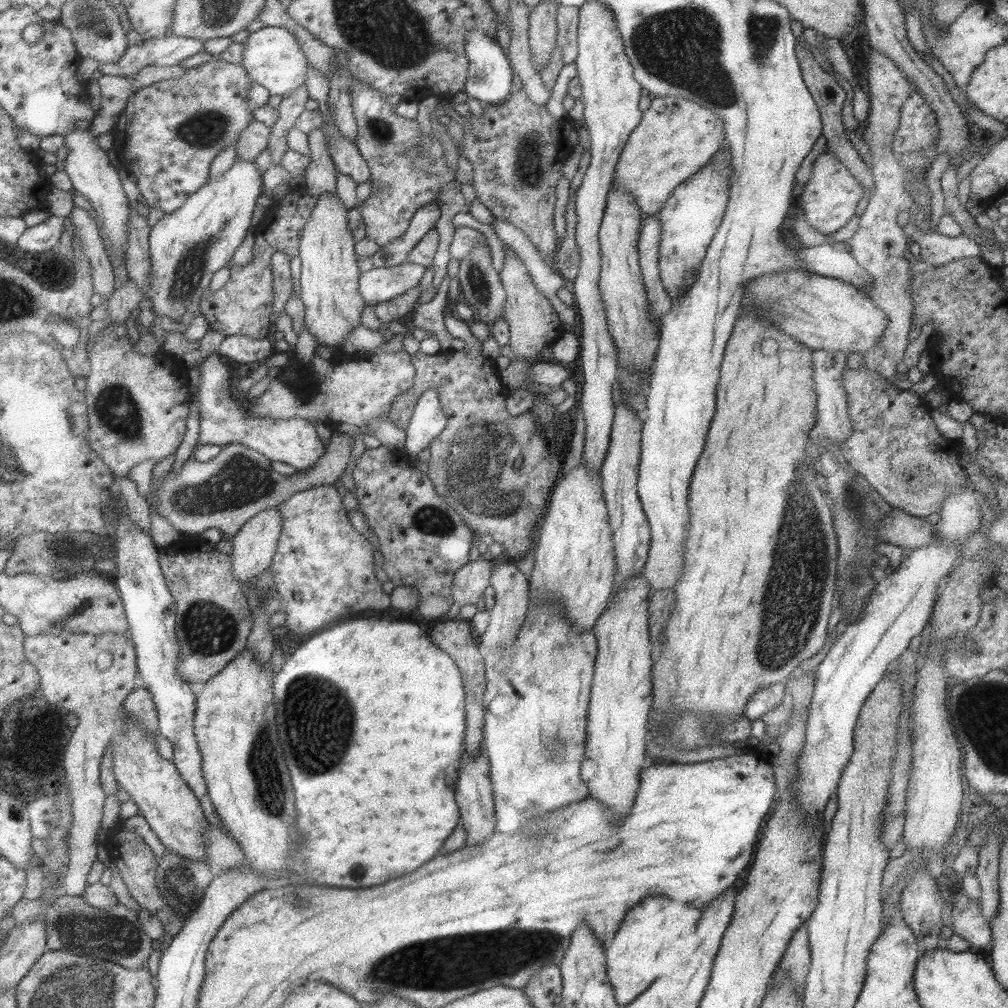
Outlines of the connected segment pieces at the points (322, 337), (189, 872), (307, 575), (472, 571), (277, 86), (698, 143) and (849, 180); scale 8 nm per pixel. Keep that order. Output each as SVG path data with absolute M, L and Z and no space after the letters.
M328 192L318 196L299 237L299 298L305 307L305 329L313 335L324 355L341 349L349 331L360 326L361 311L366 306L357 292L360 272L357 269L357 255L353 253L351 232L347 229L345 212L348 210Z
M169 850L158 858L155 873L157 890L173 908L173 914L178 914L182 924L193 905L199 904L203 891L214 877L208 867L201 860L187 860Z
M320 484L291 494L276 506L282 516L282 523L278 545L270 565L274 572L272 582L282 600L279 611L286 614L284 626L300 637L313 635L339 620L345 621L347 616L361 610L390 608L390 595L383 593L382 582L373 573L373 548L351 526L341 505L341 498L334 485Z
M488 556L467 562L455 571L451 583L453 604L458 607L464 604L474 604L480 607L482 592L489 586L490 571Z
M263 26L255 32L250 32L242 44L240 65L246 75L255 84L266 89L269 95L285 98L287 94L293 94L295 88L305 86L304 78L308 60L295 42L291 31L276 26Z
M651 96L649 107L642 112L639 124L629 133L618 156L611 187L621 187L636 198L644 215L655 214L665 204L673 189L694 175L724 144L724 126L719 115L692 100L675 96Z
M826 148L814 162L808 176L808 181L803 185L800 208L804 212L806 221L819 232L832 234L852 218L857 202L863 198L862 186L851 173L833 156Z

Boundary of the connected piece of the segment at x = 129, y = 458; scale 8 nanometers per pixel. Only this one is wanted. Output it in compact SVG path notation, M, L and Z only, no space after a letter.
M111 325L101 330L101 338L91 346L88 353L89 373L85 377L83 390L88 418L89 447L99 455L111 473L127 477L128 470L142 460L161 461L172 454L184 437L190 389L188 388L188 368L182 360L173 355L164 355L159 350L154 354L139 354L135 351L134 339L117 340Z

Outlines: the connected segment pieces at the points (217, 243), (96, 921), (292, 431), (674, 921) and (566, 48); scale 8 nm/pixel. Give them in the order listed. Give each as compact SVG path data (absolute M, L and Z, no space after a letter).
M240 160L234 163L219 178L207 180L199 190L192 192L173 212L164 214L150 227L148 236L148 282L149 288L145 290L146 299L151 302L151 308L156 315L166 316L173 324L177 324L185 313L185 308L200 298L209 286L213 272L219 268L227 267L235 249L243 240L247 229L251 226L249 220L256 209L255 201L261 195L261 180L253 160Z
M41 896L36 900L25 900L23 897L11 908L8 914L16 925L43 921L45 940L49 951L65 951L91 960L107 960L131 970L147 965L147 958L152 951L149 938L140 927L137 913L123 907L117 902L111 909L93 909L86 905L82 897L57 896L53 904L43 904Z
M216 352L207 354L199 364L199 384L196 395L199 397L199 433L198 442L208 445L239 443L262 454L270 461L277 460L289 464L300 471L314 465L324 453L325 446L319 441L313 424L307 420L271 420L271 418L253 418L252 412L243 402L231 394L229 368L225 366Z
M647 896L629 908L620 922L613 940L604 947L606 958L606 975L614 990L616 1003L623 1006L629 1004L641 994L657 978L667 978L679 964L691 966L691 958L683 958L687 937L695 930L701 909L667 900L663 896Z
M558 4L556 8L556 44L560 46L563 64L574 62L577 56L577 29L578 8Z

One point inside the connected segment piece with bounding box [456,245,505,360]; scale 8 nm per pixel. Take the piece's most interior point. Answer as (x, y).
(481, 288)

